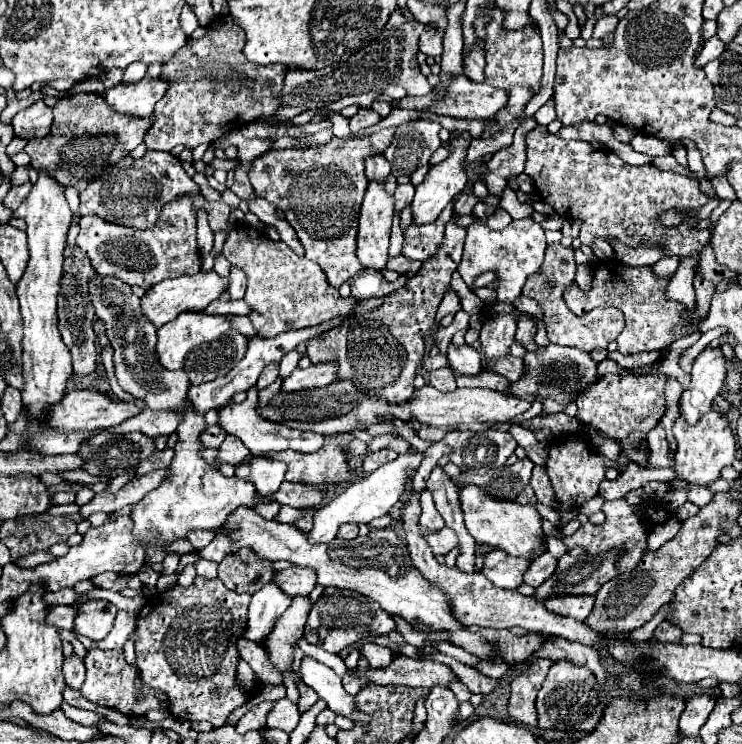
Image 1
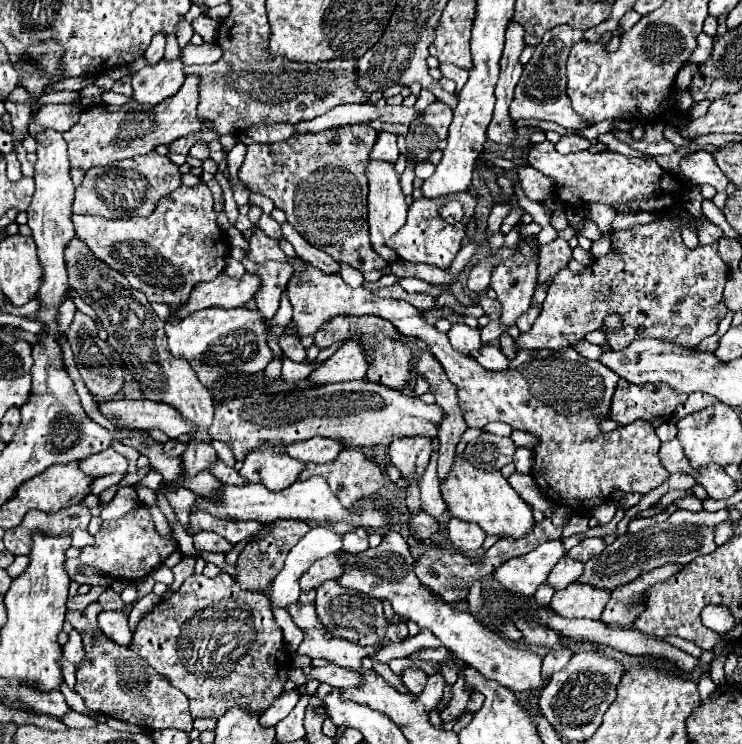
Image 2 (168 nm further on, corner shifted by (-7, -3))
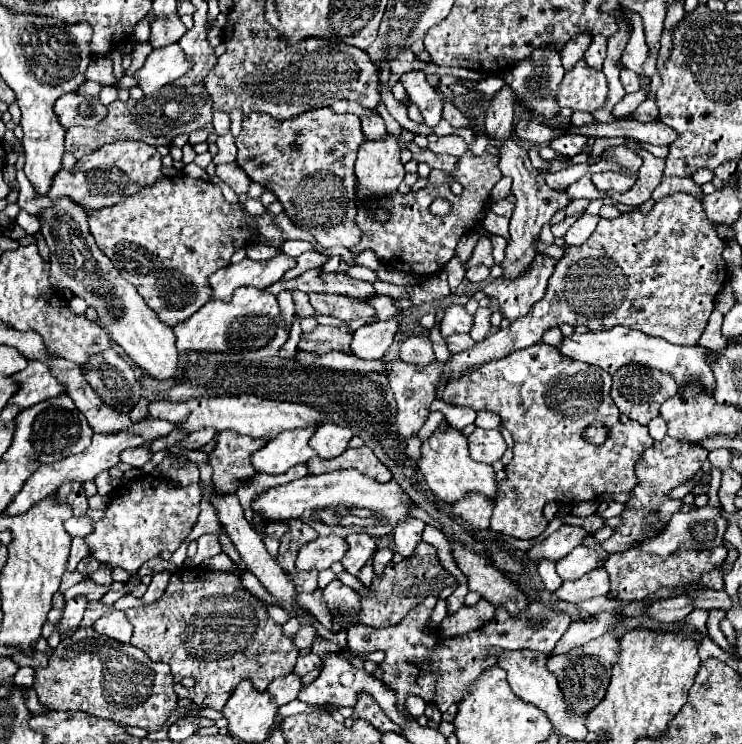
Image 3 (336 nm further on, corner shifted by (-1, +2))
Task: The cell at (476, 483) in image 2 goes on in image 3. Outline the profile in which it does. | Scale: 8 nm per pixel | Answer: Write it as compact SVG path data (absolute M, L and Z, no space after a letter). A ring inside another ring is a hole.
M450 427L448 431L436 429L434 435L422 443L422 459L418 461L418 467L424 473L430 491L436 493L444 503L452 505L470 493L480 493L490 501L496 501L498 497L498 481L494 469L490 465L476 463L470 459L468 441L454 427Z

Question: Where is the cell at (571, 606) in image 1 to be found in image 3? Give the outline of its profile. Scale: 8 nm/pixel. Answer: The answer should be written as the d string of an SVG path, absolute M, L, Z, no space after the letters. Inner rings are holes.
M594 569L586 575L582 575L580 579L576 581L564 581L556 591L554 595L560 599L560 601L566 601L566 603L574 603L574 605L580 605L592 597L598 597L598 595L608 595L608 573L606 569Z

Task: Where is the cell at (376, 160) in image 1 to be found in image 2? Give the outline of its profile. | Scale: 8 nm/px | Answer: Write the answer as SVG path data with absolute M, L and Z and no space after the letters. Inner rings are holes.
M378 132L378 140L370 152L370 158L384 160L384 162L396 162L398 156L400 152L396 146L396 136L390 132Z

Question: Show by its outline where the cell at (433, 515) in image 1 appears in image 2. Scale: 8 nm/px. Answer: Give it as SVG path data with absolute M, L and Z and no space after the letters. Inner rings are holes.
M420 512L420 514L416 514L416 518L410 520L408 530L410 530L410 534L412 534L412 538L414 538L416 542L418 542L418 540L424 542L424 540L428 540L432 534L438 532L438 522L436 522L436 518L428 516L426 512Z

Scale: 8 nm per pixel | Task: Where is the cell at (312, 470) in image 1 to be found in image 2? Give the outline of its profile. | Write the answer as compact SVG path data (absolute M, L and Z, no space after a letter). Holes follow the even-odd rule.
M346 448L334 462L328 464L310 462L298 480L306 480L316 474L328 480L332 492L346 508L352 506L360 496L378 492L386 482L382 468L374 460L366 458L358 448Z

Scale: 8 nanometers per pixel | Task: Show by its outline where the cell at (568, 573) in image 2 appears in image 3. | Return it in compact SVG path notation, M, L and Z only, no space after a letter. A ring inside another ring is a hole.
M576 547L556 563L556 571L564 581L574 581L580 579L584 573L592 571L598 563L598 557L606 557L606 555L608 553L594 553L592 549Z

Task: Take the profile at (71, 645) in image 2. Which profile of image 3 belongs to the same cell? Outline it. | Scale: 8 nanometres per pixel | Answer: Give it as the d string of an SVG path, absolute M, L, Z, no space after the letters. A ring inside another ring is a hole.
M76 597L76 599L70 599L70 601L66 603L66 607L64 607L64 617L62 617L60 623L58 623L58 633L60 633L60 637L78 629L80 621L82 621L82 617L84 617L86 605L88 605L88 601L86 601L84 597Z

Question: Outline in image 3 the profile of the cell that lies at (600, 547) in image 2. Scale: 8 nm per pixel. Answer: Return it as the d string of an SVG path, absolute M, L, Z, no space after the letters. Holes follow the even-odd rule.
M664 437L662 441L654 441L654 445L650 449L646 449L642 461L638 461L638 485L634 487L634 491L630 493L628 503L625 504L625 510L622 512L622 523L616 533L604 543L596 543L596 539L582 539L584 547L590 549L602 549L606 553L620 553L626 551L628 547L634 545L634 541L642 541L646 537L654 537L654 533L658 533L658 529L662 529L662 525L666 525L666 521L680 509L680 499L678 501L670 501L666 495L672 487L692 479L700 469L702 463L706 461L708 451L700 449L696 445L686 445L686 441L674 441L672 437Z

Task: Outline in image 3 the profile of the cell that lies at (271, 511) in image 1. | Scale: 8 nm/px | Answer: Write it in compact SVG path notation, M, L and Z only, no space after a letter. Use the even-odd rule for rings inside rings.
M136 477L125 484L106 507L100 521L94 523L94 531L86 537L90 557L108 567L122 567L128 573L136 573L148 559L160 557L162 551L174 553L186 539L200 515L202 491L198 485L172 487L164 479ZM154 481L154 485L150 483Z

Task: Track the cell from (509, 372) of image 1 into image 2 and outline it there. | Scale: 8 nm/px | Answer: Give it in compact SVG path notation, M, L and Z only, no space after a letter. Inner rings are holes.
M482 344L480 350L476 350L476 354L472 354L472 358L488 370L506 370L508 368L508 358L502 354L500 348L496 348L492 344Z

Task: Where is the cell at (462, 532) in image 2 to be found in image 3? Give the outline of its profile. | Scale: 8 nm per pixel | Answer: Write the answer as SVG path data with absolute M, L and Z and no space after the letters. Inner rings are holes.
M464 497L462 501L454 503L452 513L466 521L472 529L488 529L492 507L494 505L490 505L486 497Z

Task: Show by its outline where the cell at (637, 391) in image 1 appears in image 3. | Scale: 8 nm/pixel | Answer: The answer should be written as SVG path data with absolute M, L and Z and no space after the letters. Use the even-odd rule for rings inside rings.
M630 365L612 375L612 401L616 403L620 413L628 415L630 419L636 419L642 425L648 425L648 421L658 417L660 405L666 399L674 397L674 393L678 393L678 387L674 385L674 381L670 381L670 377L666 377L664 373L658 373L656 369L642 369L640 365Z

